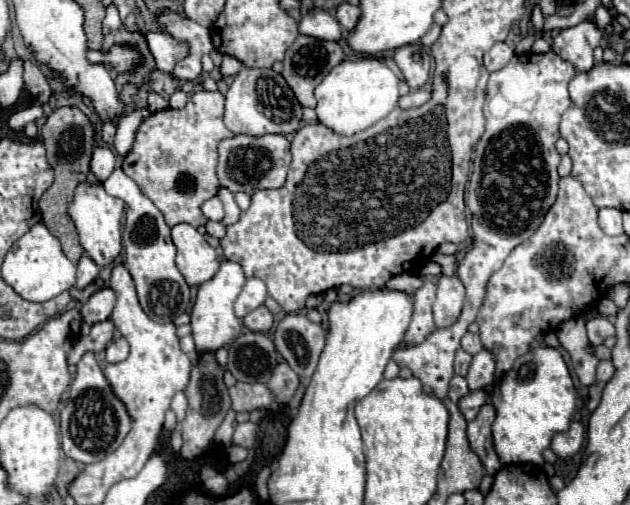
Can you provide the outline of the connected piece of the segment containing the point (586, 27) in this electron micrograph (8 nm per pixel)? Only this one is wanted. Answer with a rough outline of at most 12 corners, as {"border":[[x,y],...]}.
{"border":[[583,20],[561,30],[553,50],[577,72],[595,66],[601,30]]}

